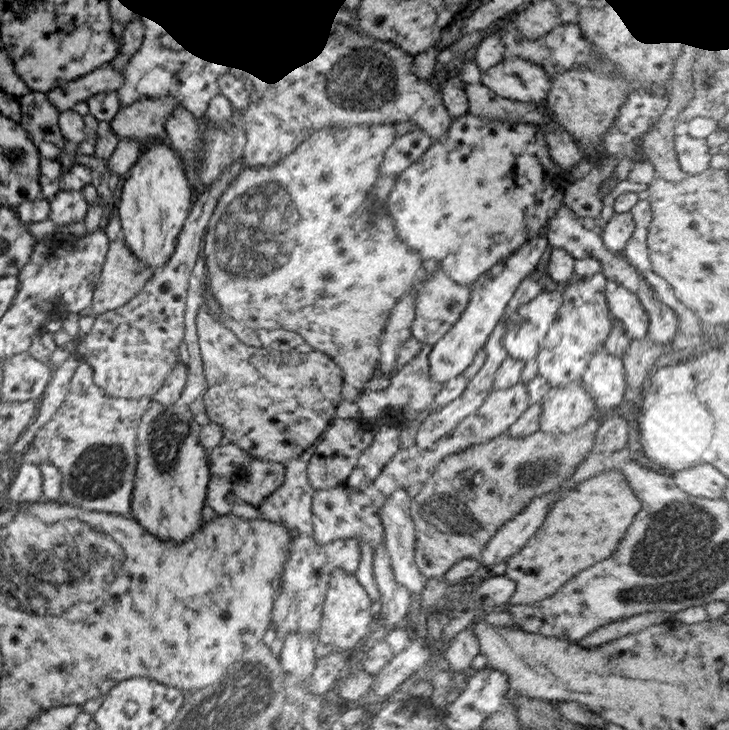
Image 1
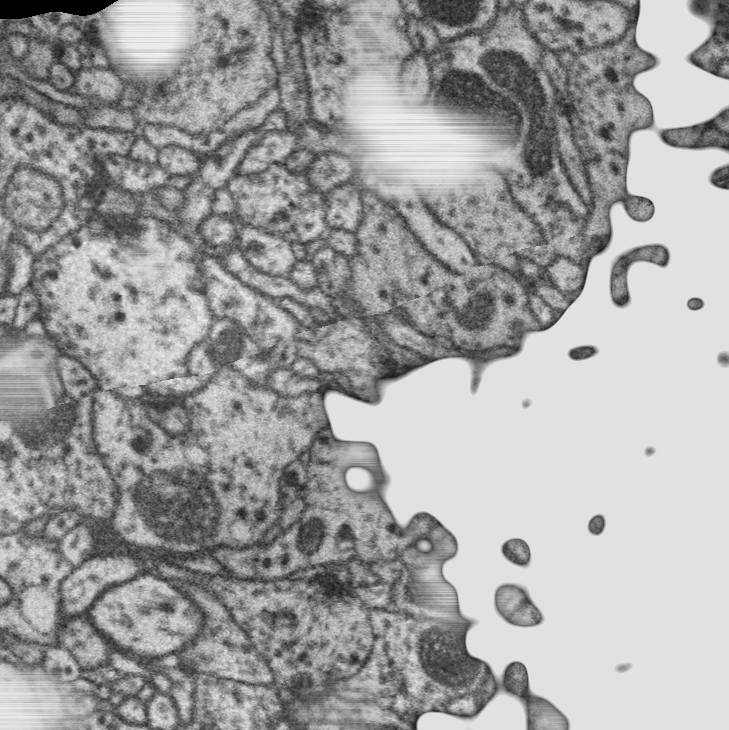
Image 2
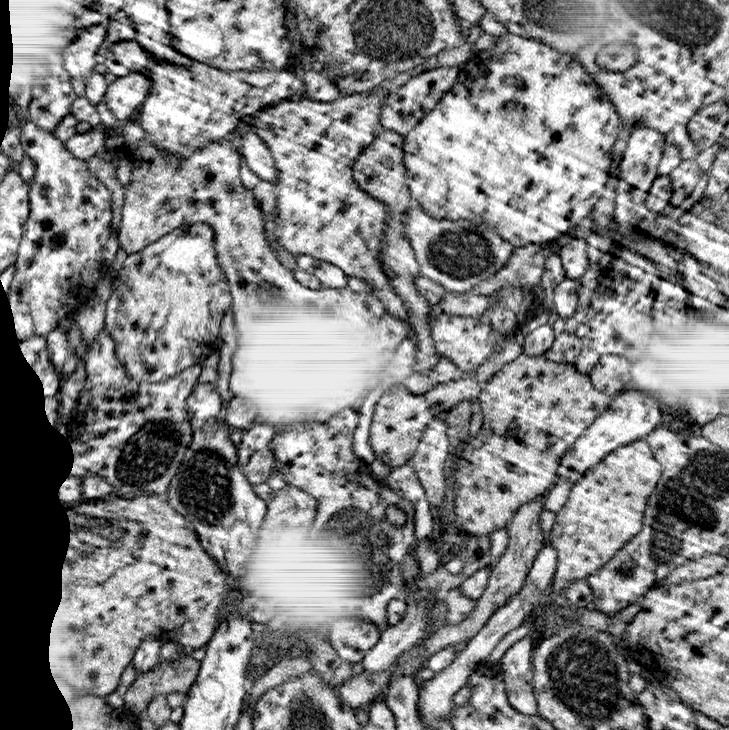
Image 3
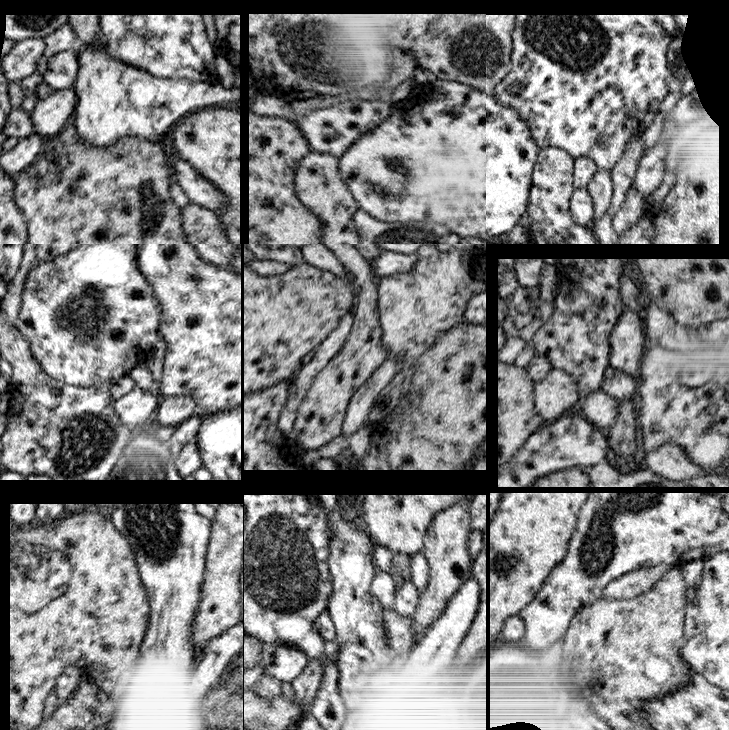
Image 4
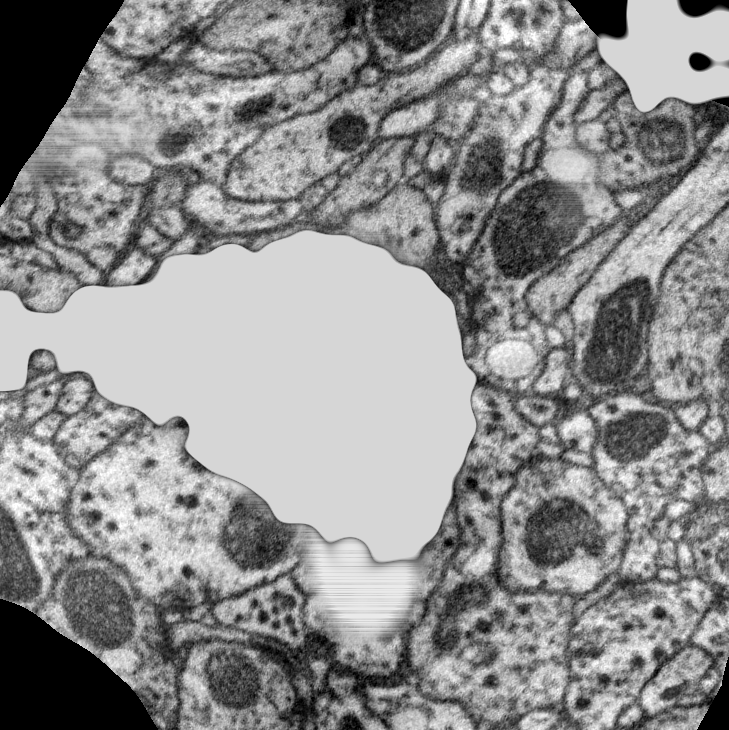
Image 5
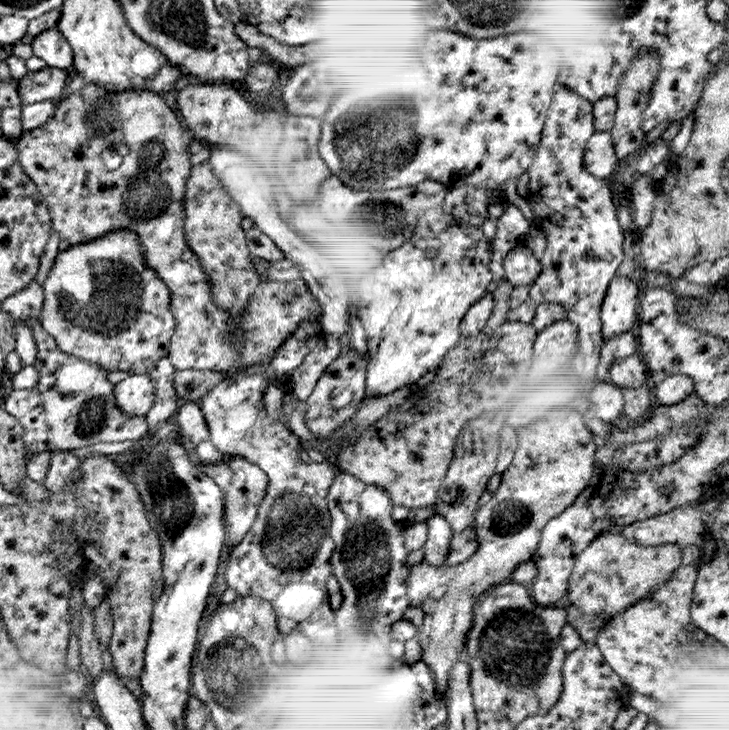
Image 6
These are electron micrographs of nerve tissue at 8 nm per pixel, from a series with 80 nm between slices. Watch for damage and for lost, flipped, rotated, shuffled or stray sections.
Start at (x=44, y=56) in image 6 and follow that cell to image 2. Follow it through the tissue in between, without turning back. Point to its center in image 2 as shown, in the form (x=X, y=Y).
(x=61, y=667)

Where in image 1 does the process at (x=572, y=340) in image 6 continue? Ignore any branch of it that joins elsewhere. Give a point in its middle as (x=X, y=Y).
(x=565, y=409)

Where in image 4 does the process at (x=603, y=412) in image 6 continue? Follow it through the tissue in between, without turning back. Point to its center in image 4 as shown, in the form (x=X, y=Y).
(x=567, y=442)

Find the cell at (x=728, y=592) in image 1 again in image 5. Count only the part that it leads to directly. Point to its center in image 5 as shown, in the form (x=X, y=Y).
(x=182, y=118)

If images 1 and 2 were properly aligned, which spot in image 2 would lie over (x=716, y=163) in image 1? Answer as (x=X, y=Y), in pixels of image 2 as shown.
(x=102, y=62)

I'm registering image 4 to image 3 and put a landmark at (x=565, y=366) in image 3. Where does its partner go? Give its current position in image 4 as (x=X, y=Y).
(x=507, y=372)

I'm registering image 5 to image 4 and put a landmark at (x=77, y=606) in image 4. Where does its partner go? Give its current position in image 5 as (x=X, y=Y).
(x=721, y=307)

